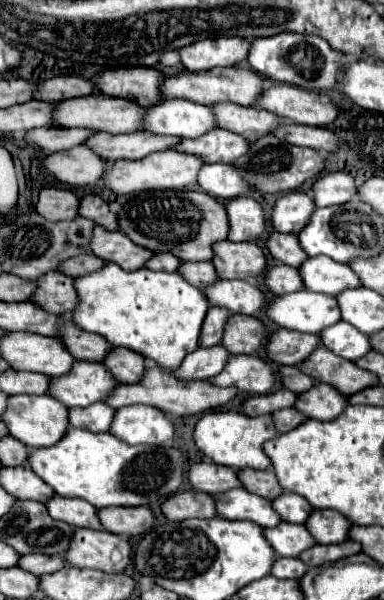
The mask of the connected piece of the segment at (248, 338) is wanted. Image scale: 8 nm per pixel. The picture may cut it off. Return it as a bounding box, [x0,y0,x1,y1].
[224,315,266,353]

